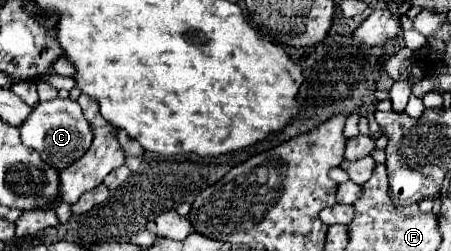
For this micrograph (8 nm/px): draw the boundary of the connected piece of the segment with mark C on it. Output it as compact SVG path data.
M55 98L51 102L39 102L33 108L33 112L25 118L19 130L21 130L21 140L33 150L37 150L41 158L49 166L55 166L57 170L63 170L75 160L79 160L93 142L93 132L81 112L81 106L69 98L67 102L61 98Z

